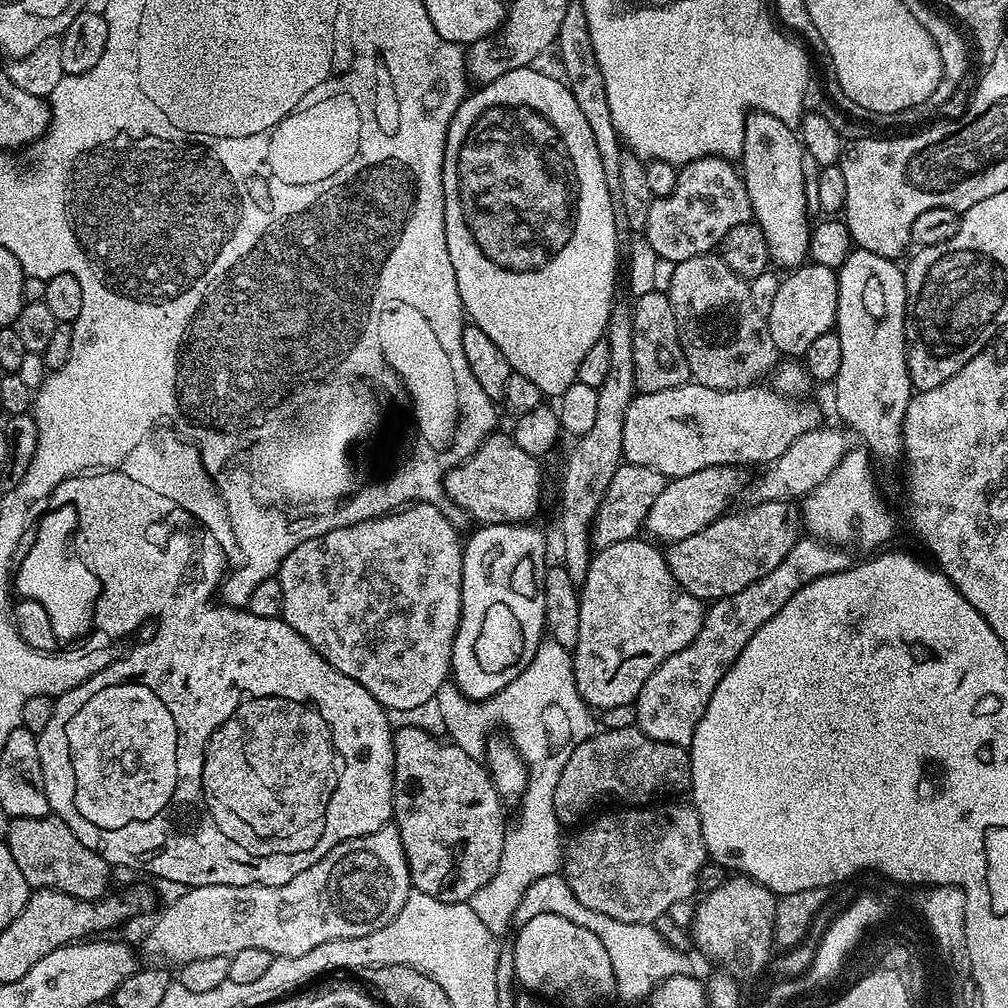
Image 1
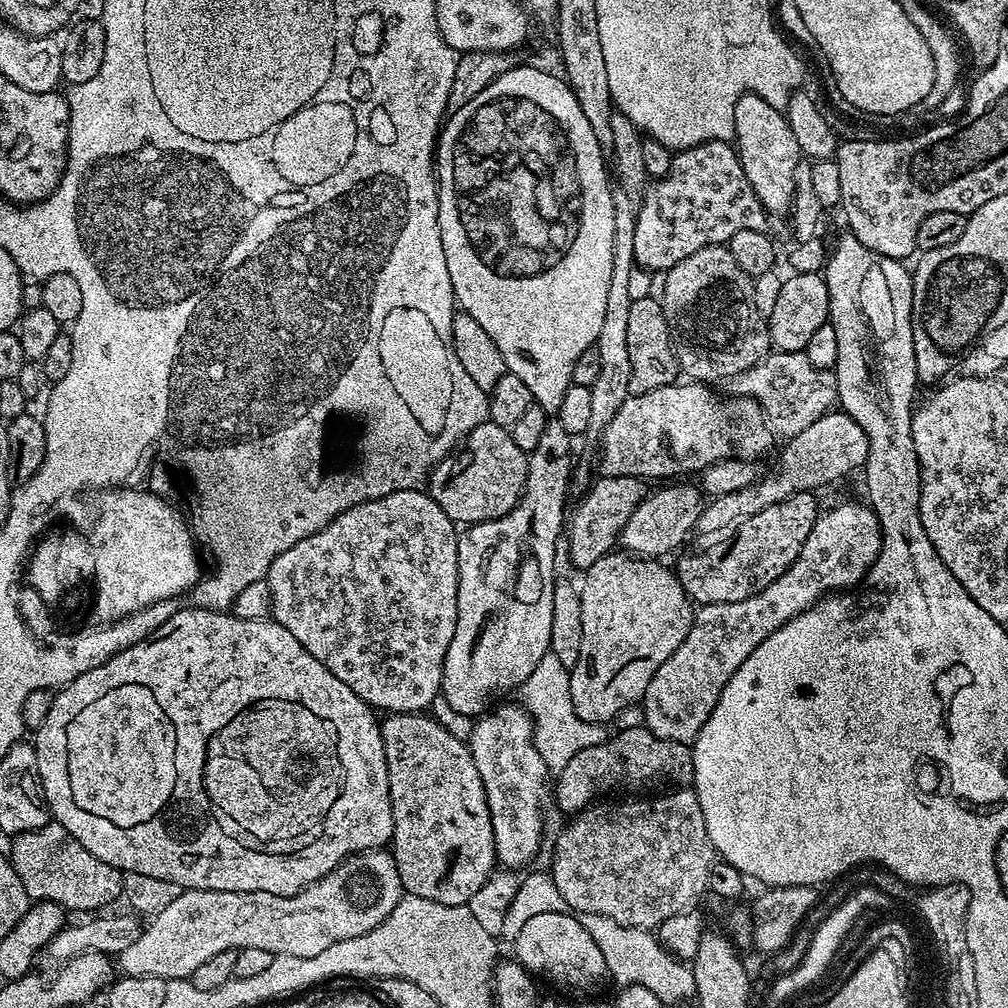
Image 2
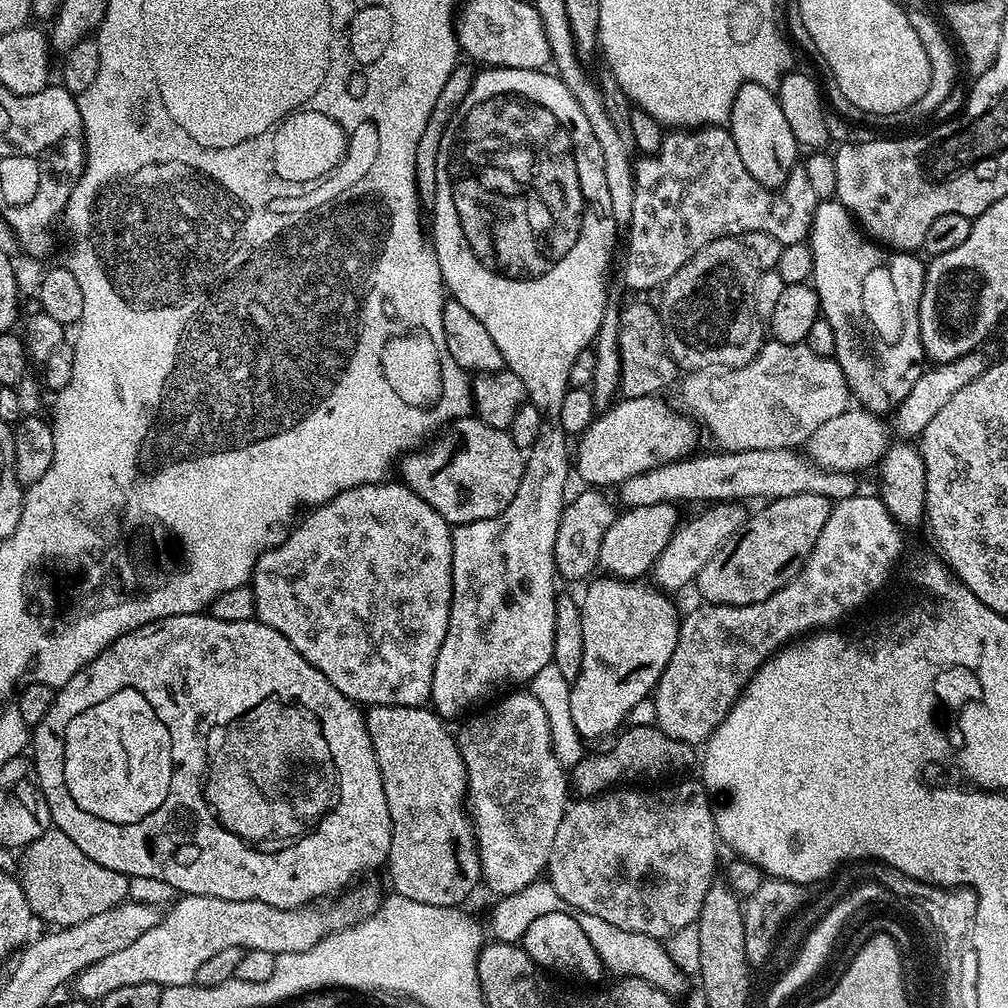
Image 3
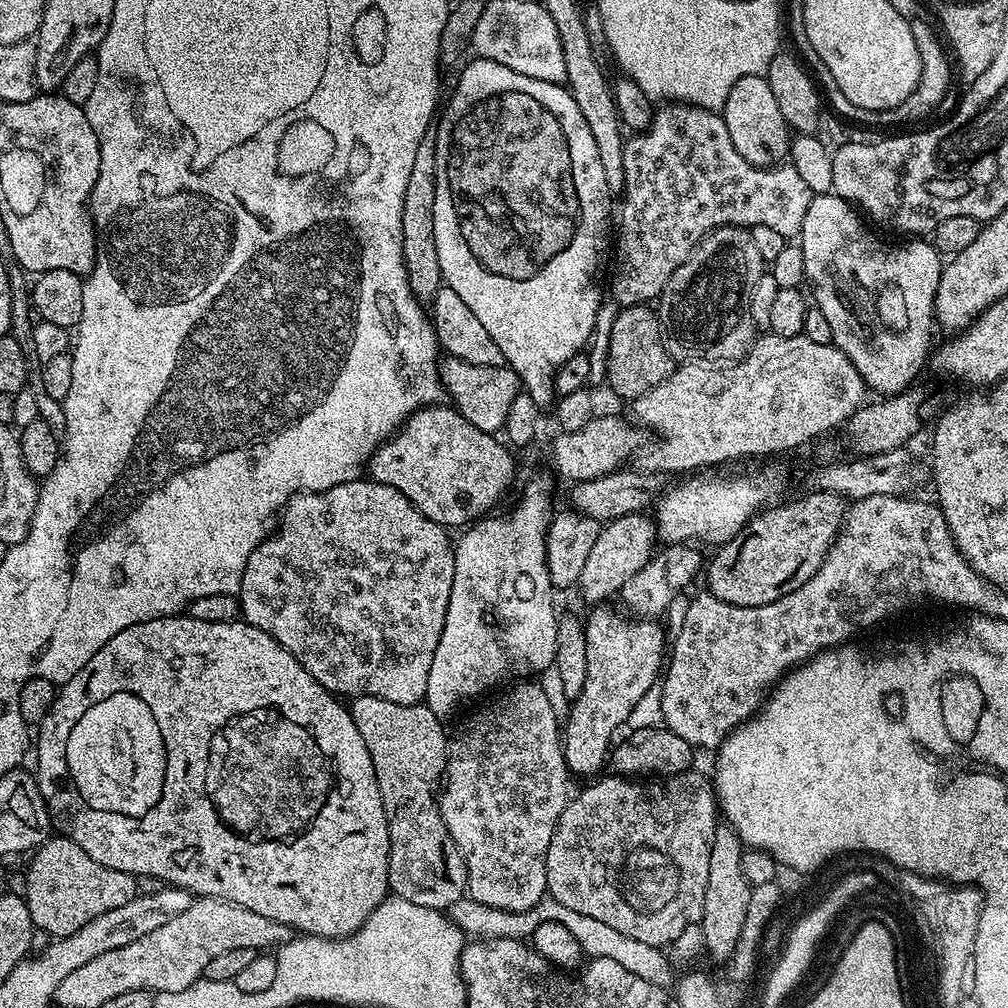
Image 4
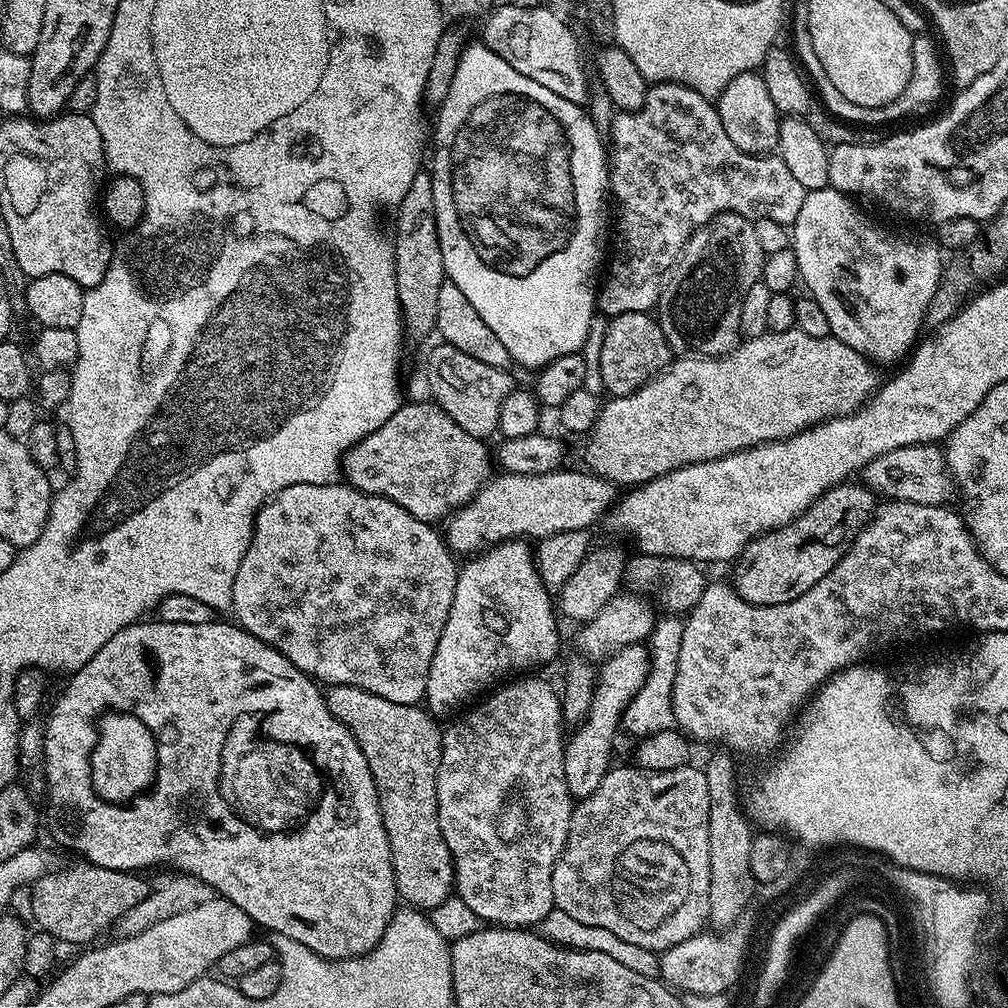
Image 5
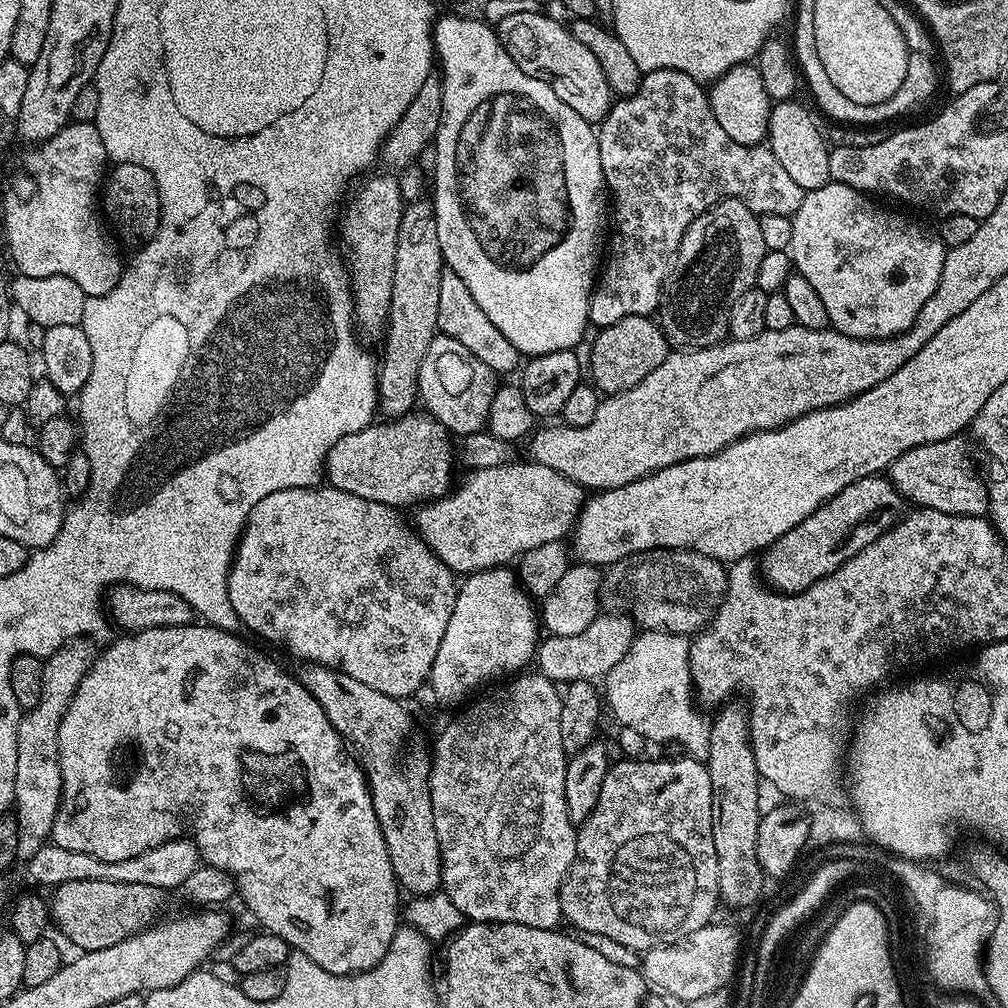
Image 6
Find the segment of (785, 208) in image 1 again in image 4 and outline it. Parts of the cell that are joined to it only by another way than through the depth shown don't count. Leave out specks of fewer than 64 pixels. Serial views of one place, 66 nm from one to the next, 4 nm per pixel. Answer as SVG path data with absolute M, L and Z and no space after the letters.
M764 76L738 78L738 82L730 86L722 115L726 130L730 130L734 150L738 150L738 154L742 154L742 158L746 158L746 162L755 168L774 168L789 159L790 129L786 118L782 118L782 110L778 110L778 101L774 99Z

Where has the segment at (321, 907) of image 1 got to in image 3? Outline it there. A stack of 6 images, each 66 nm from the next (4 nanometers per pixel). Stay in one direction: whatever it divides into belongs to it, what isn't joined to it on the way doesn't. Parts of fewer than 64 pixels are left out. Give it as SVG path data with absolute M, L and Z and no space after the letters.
M359 884L332 902L337 904L324 909L320 909L320 906L275 908L257 900L181 895L163 913L152 930L148 930L130 946L109 954L102 958L102 962L94 962L86 970L79 972L74 978L75 995L81 1000L100 1002L104 996L120 986L158 983L165 989L190 984L195 981L198 969L213 954L218 954L218 950L226 950L229 946L277 954L310 950L319 940L342 928L359 924L380 909L382 892L372 884Z

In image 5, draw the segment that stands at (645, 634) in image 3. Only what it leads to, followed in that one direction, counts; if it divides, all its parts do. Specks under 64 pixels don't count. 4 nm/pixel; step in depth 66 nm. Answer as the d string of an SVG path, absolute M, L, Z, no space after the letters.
M643 643L631 644L607 657L599 665L596 677L594 700L590 702L590 710L586 718L575 729L572 737L567 737L564 746L564 773L566 786L573 801L585 800L594 790L598 790L598 782L608 773L612 756L612 743L616 740L616 728L621 727L621 720L627 706L646 682L649 666L649 649Z

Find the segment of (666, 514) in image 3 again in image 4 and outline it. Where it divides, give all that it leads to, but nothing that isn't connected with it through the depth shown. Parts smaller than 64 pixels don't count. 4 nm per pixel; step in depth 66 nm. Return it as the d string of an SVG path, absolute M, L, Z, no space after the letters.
M635 512L629 516L623 516L617 520L609 520L601 527L598 534L598 542L594 542L594 547L590 549L590 554L586 558L586 566L582 566L582 574L578 591L589 600L589 605L596 606L607 596L615 597L642 566L652 559L658 548L658 533L655 523L651 519L647 520L647 515Z

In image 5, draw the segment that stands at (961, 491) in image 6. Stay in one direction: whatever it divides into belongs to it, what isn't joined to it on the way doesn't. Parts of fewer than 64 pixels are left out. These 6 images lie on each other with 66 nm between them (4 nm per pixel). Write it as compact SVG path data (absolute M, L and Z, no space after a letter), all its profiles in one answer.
M939 443L902 446L890 450L890 454L882 454L878 458L874 458L874 462L870 462L864 467L862 483L864 487L876 493L877 497L887 498L888 500L901 500L902 502L918 502L922 506L947 505L952 492L954 496L954 485L952 475L948 472L946 452Z

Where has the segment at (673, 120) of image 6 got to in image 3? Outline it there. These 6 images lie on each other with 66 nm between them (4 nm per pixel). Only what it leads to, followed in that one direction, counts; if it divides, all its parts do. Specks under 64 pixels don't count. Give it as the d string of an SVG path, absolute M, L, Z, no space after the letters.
M705 126L691 130L672 130L665 135L658 151L644 154L634 164L634 208L626 227L628 249L624 252L624 284L636 292L647 288L659 289L702 246L719 236L739 237L745 232L765 232L774 234L778 242L802 244L811 237L814 210L819 206L821 196L814 194L810 177L803 166L792 169L791 174L780 189L767 193L764 212L744 212L744 180L746 173L742 158L738 158L738 146L734 146L731 131L724 126Z

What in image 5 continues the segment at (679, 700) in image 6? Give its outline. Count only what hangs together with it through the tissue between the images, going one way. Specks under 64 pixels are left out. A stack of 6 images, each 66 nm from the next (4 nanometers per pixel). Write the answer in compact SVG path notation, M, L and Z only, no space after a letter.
M666 614L657 619L655 627L648 639L649 666L646 682L634 696L623 714L621 725L635 738L643 738L650 734L660 733L675 725L673 718L673 686L677 677L678 655L682 646L682 630L684 620L676 614Z

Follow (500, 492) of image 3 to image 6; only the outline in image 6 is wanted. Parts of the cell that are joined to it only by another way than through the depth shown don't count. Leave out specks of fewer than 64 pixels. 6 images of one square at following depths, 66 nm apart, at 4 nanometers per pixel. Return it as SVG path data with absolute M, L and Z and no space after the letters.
M416 410L384 423L373 422L334 442L324 459L327 483L338 490L346 490L346 494L358 494L358 498L388 504L397 510L404 510L407 504L419 506L445 495L453 483L454 452L448 449L448 431L434 417Z

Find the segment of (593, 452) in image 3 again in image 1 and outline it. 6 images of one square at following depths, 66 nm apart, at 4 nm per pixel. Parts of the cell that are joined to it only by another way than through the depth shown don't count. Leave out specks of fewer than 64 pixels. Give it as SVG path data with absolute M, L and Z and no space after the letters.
M695 382L670 390L640 392L626 410L623 459L634 466L661 472L666 478L723 464L767 466L790 450L794 438L802 438L802 434L821 427L819 410L806 401L781 396L768 386L718 390Z

